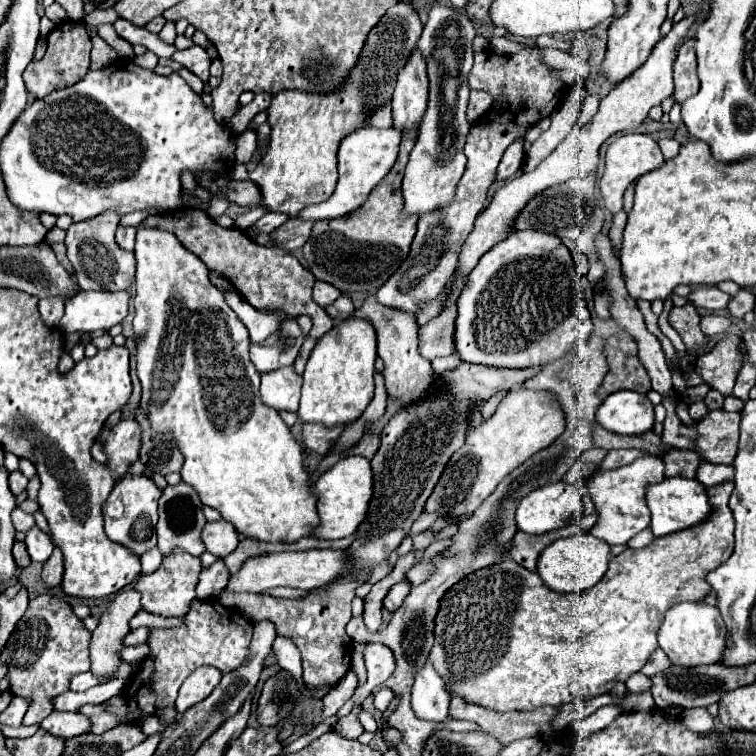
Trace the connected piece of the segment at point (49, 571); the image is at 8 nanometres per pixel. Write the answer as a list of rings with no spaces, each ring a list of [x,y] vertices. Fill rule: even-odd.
[[[54,548],[50,560],[46,560],[46,564],[42,568],[42,580],[44,580],[44,584],[48,588],[58,586],[60,580],[62,580],[62,572],[64,572],[64,568],[62,568],[62,552],[58,548]]]

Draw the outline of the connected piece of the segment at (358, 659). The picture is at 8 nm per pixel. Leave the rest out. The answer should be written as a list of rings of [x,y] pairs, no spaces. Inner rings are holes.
[[[354,643],[351,667],[358,678],[358,686],[364,684],[367,680],[367,671],[363,660],[363,649],[366,643]]]

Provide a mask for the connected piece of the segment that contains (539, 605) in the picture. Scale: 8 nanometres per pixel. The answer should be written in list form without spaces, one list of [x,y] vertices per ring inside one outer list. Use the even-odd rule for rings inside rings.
[[[734,482],[706,488],[712,512],[704,522],[654,538],[644,548],[626,548],[622,554],[610,558],[604,578],[582,594],[554,592],[536,572],[522,568],[514,560],[502,560],[500,564],[482,568],[460,580],[440,602],[434,628],[436,642],[428,656],[434,670],[446,682],[448,692],[462,696],[466,702],[506,712],[562,706],[576,698],[590,700],[610,692],[616,682],[626,682],[658,648],[656,634],[664,620],[664,612],[684,600],[704,600],[712,590],[706,582],[706,574],[730,558],[734,550],[734,518],[728,508],[732,490]]]

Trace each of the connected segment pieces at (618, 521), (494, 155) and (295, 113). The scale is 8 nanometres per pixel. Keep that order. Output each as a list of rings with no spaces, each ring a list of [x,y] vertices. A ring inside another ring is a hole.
[[[636,458],[634,462],[614,468],[596,472],[592,478],[586,480],[588,492],[596,506],[598,520],[592,526],[592,536],[606,540],[610,546],[626,544],[634,534],[648,528],[650,512],[644,500],[644,488],[650,482],[660,482],[664,478],[664,462],[662,458]]]
[[[536,48],[508,56],[496,52],[476,54],[468,82],[472,90],[488,90],[494,98],[500,98],[500,104],[496,106],[494,114],[484,116],[468,134],[468,142],[464,148],[468,164],[458,182],[454,202],[418,220],[418,232],[414,236],[408,258],[374,294],[378,304],[400,308],[414,316],[422,310],[422,304],[434,300],[442,292],[448,278],[454,274],[458,252],[486,202],[488,188],[494,182],[494,174],[504,150],[512,144],[514,138],[524,136],[526,130],[534,126],[540,118],[550,116],[564,92],[564,82],[550,74],[550,66],[540,60]]]
[[[398,2],[370,30],[370,36],[366,38],[366,44],[362,48],[362,54],[356,66],[348,72],[346,80],[334,92],[314,94],[314,92],[286,90],[286,92],[278,92],[272,98],[272,104],[268,108],[268,114],[270,114],[268,122],[272,126],[270,148],[268,148],[268,154],[262,158],[262,162],[256,166],[256,170],[250,172],[250,180],[260,186],[262,198],[264,198],[262,204],[266,204],[268,210],[296,216],[304,206],[324,202],[326,198],[332,196],[338,180],[338,144],[350,132],[366,126],[372,114],[392,100],[394,80],[398,72],[406,66],[406,60],[410,58],[410,52],[416,48],[416,40],[420,34],[422,34],[422,22],[416,8],[410,2]]]

